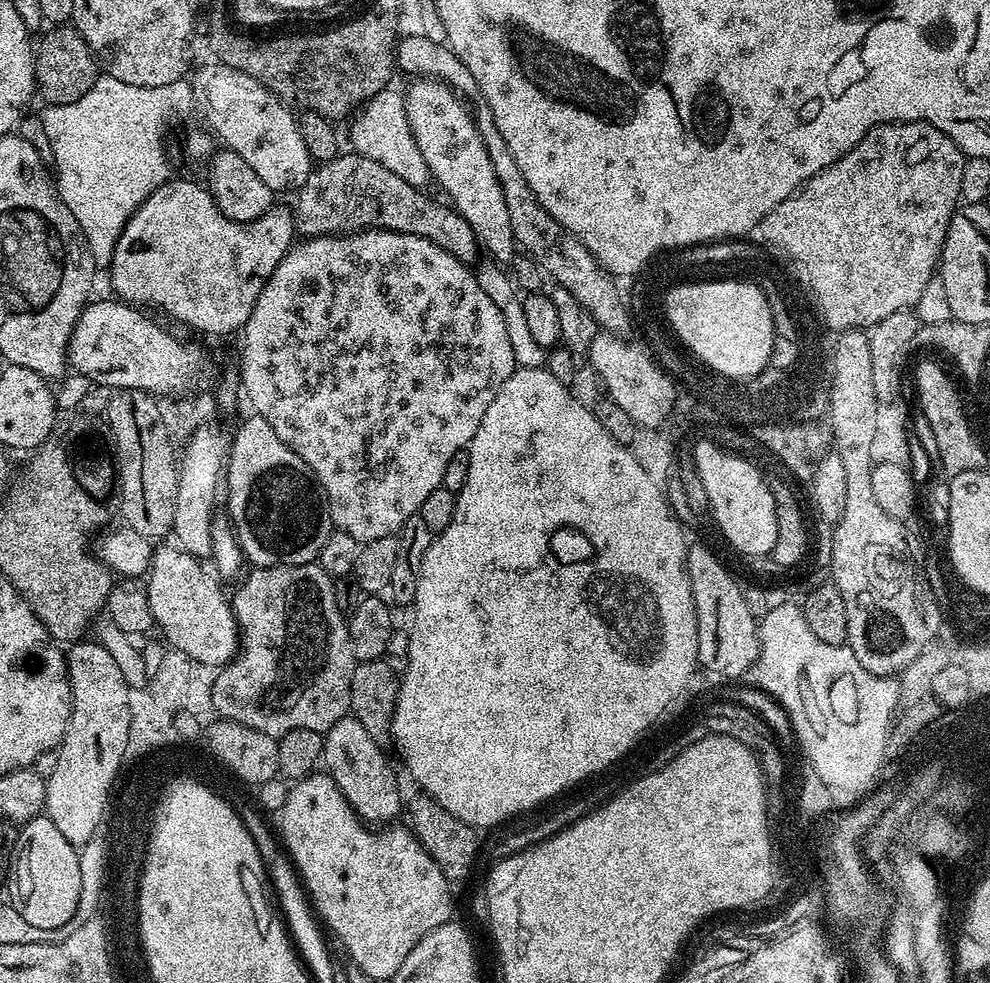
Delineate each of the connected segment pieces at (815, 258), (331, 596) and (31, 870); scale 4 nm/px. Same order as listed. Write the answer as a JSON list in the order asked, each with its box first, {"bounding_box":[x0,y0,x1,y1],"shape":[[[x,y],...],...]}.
[{"bounding_box":[762,122,966,330],"shape":[[[910,122],[909,124],[880,124],[870,131],[838,162],[826,166],[818,174],[814,174],[792,196],[786,197],[766,218],[762,218],[764,237],[775,244],[784,245],[793,256],[799,256],[804,261],[814,280],[816,292],[819,292],[821,304],[828,314],[832,324],[851,324],[854,330],[868,330],[872,325],[882,322],[882,318],[890,314],[898,314],[898,310],[915,309],[922,295],[922,290],[933,278],[940,262],[940,251],[946,238],[946,230],[950,226],[950,218],[955,214],[961,203],[960,187],[962,186],[962,166],[966,157],[960,147],[953,142],[942,130],[929,124]]]},{"bounding_box":[212,563,358,738],"shape":[[[319,563],[311,564],[279,564],[269,568],[253,567],[248,577],[245,575],[239,581],[240,585],[230,596],[232,613],[236,616],[236,623],[240,626],[240,639],[242,647],[235,660],[231,664],[224,665],[216,672],[216,681],[212,684],[212,706],[221,717],[238,722],[242,726],[250,726],[267,736],[277,738],[285,736],[290,730],[314,730],[325,733],[334,722],[338,722],[350,712],[350,678],[354,678],[354,670],[358,663],[354,650],[350,646],[350,634],[348,633],[348,621],[345,613],[341,612],[336,601],[336,585],[333,577],[329,576],[325,568]]]},{"bounding_box":[10,814,82,932],"shape":[[[46,814],[34,817],[19,829],[12,858],[11,882],[10,904],[32,926],[56,932],[60,928],[67,929],[76,920],[79,891],[82,890],[79,851],[77,845],[66,842],[58,826],[54,826]]]}]

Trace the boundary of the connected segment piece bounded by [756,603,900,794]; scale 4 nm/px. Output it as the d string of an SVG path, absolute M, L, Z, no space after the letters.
M795 603L775 607L765 617L758 620L760 634L759 663L761 690L776 699L792 723L792 731L798 741L799 751L806 757L812 757L824 780L839 785L842 794L860 792L864 794L880 776L881 744L883 744L884 722L893 720L893 712L900 704L900 685L891 676L870 674L852 651L844 644L822 642L814 635L814 630L806 626L803 611Z

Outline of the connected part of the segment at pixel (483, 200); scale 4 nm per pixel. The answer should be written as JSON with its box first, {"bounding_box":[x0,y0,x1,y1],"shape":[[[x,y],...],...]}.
{"bounding_box":[404,80,518,266],"shape":[[[416,80],[412,82],[408,92],[405,91],[404,109],[407,112],[407,120],[410,122],[411,133],[418,143],[418,148],[422,152],[423,160],[428,166],[429,175],[440,184],[446,192],[449,203],[456,211],[466,218],[477,238],[481,242],[481,247],[485,253],[495,263],[501,266],[511,265],[518,252],[518,245],[513,236],[512,225],[509,213],[506,209],[506,202],[502,194],[501,186],[496,180],[494,168],[484,142],[478,130],[476,120],[468,116],[464,108],[465,103],[457,96],[456,92],[448,85],[437,80]]]}

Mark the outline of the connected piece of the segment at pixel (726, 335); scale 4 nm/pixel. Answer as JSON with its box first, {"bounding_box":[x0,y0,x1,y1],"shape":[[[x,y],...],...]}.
{"bounding_box":[664,279,775,378],"shape":[[[709,279],[695,287],[680,287],[664,306],[672,308],[670,322],[680,328],[680,337],[696,348],[705,362],[716,364],[724,372],[756,378],[771,358],[775,328],[771,308],[764,291],[755,282],[739,279]]]}

